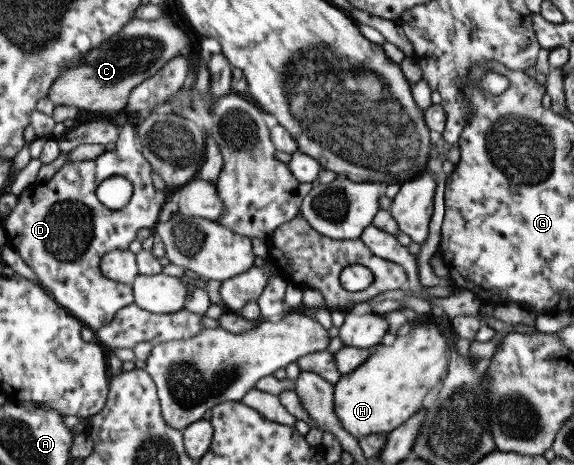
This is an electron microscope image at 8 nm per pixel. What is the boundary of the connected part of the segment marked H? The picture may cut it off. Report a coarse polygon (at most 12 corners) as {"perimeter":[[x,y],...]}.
{"perimeter":[[416,322],[333,385],[355,440],[388,433],[446,376],[448,347]]}

